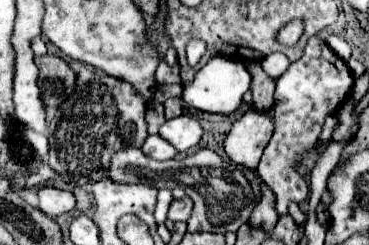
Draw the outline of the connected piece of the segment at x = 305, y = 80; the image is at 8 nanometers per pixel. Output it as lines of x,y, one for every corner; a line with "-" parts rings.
313,36
307,42
305,54
297,62
291,62
291,66
277,78
275,106
273,106
275,132
261,156
257,172
265,180
265,184
275,192
279,216
289,214
291,202
301,204
303,200
307,200
309,188
303,182
303,178
293,170
295,156
313,148
313,144
321,134
323,120
345,102
351,88
353,76
349,66
319,36

